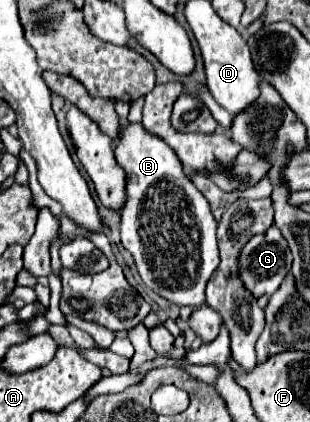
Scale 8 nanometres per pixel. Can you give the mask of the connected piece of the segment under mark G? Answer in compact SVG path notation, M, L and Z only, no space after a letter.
M271 226L269 232L257 234L253 236L253 240L249 240L249 244L245 244L239 260L239 276L243 284L249 288L249 292L253 292L255 296L265 296L265 294L271 296L275 288L281 284L281 280L289 274L291 262L293 262L293 256L287 246L287 240L283 238L277 226Z

